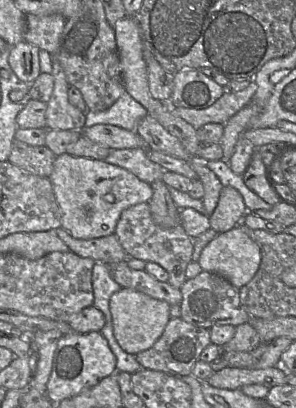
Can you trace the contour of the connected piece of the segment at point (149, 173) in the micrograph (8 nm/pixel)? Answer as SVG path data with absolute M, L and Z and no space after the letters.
M145 147L111 150L104 162L122 167L149 184L162 180L166 171L148 158Z

